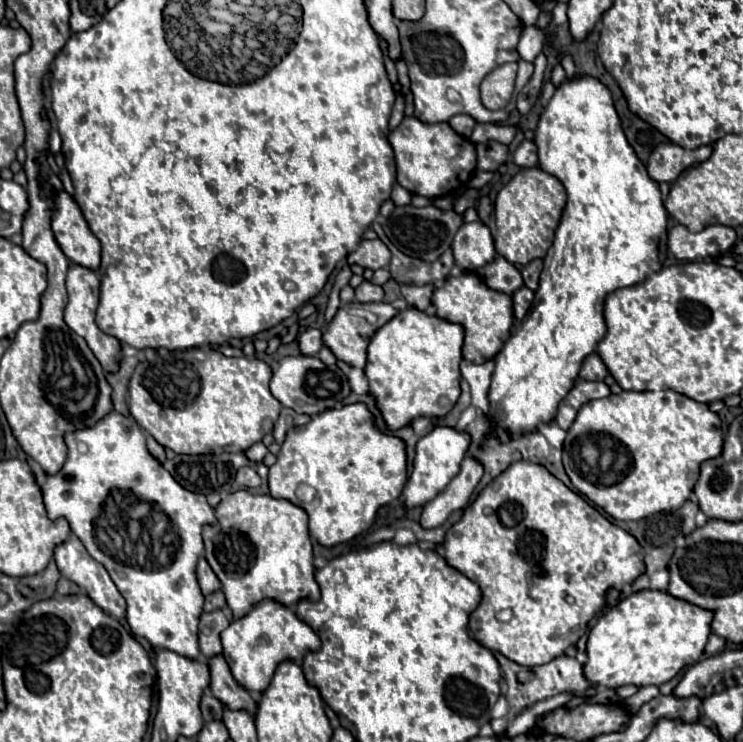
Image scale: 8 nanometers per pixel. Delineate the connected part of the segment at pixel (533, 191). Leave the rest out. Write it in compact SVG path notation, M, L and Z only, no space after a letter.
M538 166L522 168L496 196L496 252L512 264L528 264L534 258L544 258L552 246L564 204L566 190L558 178Z

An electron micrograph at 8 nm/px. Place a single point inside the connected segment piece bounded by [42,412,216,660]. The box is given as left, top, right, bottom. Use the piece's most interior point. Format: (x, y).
(164, 603)

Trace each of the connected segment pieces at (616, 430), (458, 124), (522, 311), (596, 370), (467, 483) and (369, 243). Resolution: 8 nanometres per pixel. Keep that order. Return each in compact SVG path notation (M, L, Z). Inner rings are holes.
M674 390L622 392L622 394L610 394L610 396L600 398L600 400L590 400L578 410L578 416L576 416L574 424L568 428L568 434L564 440L564 468L566 468L566 474L568 474L570 482L574 484L574 488L580 494L584 494L588 500L592 500L596 506L604 508L604 512L608 512L612 518L616 518L616 520L642 520L642 518L648 518L656 512L678 510L690 498L690 492L700 476L700 464L704 460L716 458L720 452L722 452L722 422L718 418L718 414L708 408L708 404L700 404L684 394L674 392Z
M458 114L458 116L450 118L448 124L450 124L450 128L452 128L456 134L460 134L460 136L464 136L464 138L470 138L472 128L474 128L476 122L474 122L470 116L466 116L466 114Z
M526 286L518 288L514 294L512 294L512 302L514 302L514 318L520 322L528 310L532 308L532 300L534 300L534 292L528 290Z
M592 352L582 364L580 378L584 378L584 380L604 380L606 376L608 376L606 364L602 362L602 358L596 352Z
M466 456L462 460L462 468L460 468L458 476L452 478L452 482L446 486L446 490L440 492L434 500L424 504L422 516L420 516L420 526L422 528L438 528L446 522L446 518L454 510L464 508L468 504L470 494L474 492L476 484L480 482L482 474L484 474L484 470L482 470L480 462Z
M362 240L358 248L348 256L348 264L358 264L362 268L378 270L388 266L390 262L390 250L382 240Z

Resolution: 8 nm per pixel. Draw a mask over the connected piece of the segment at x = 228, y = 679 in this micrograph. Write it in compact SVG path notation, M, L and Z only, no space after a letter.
M216 654L208 660L210 668L210 692L216 696L228 710L246 710L248 714L256 714L258 704L252 700L252 696L238 686L234 676L230 674L230 668L222 654Z

